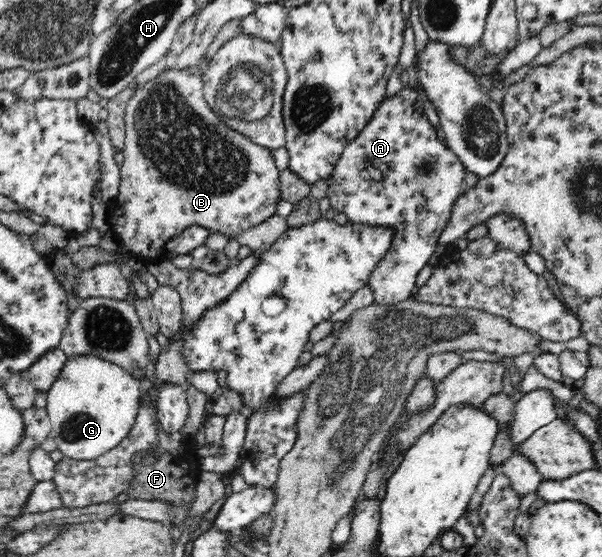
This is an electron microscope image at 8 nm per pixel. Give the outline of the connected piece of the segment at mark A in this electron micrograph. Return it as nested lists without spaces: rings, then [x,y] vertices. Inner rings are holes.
[[[407,86],[391,99],[384,99],[363,131],[345,146],[340,161],[332,171],[332,178],[327,179],[327,196],[331,207],[335,212],[344,213],[350,223],[394,229],[390,250],[371,271],[367,281],[374,297],[373,305],[391,307],[411,298],[417,273],[428,265],[427,261],[437,247],[439,233],[451,215],[451,207],[462,194],[465,173],[459,158],[437,138],[435,129],[425,115],[423,103],[412,86]]]

